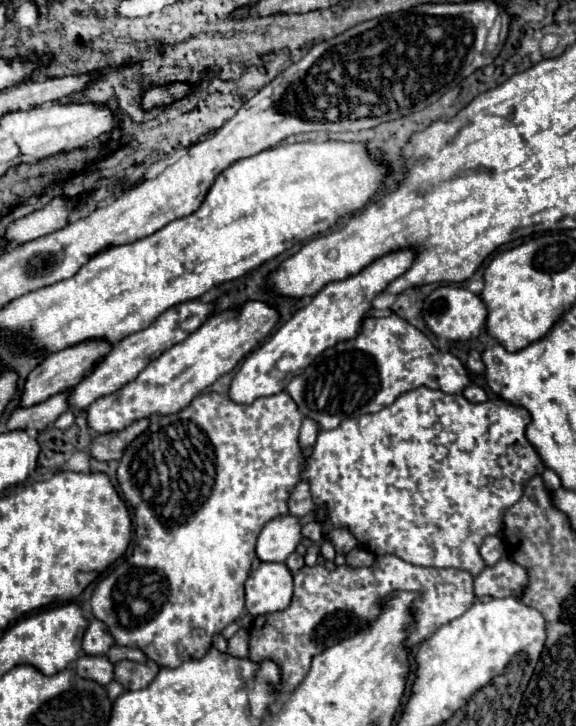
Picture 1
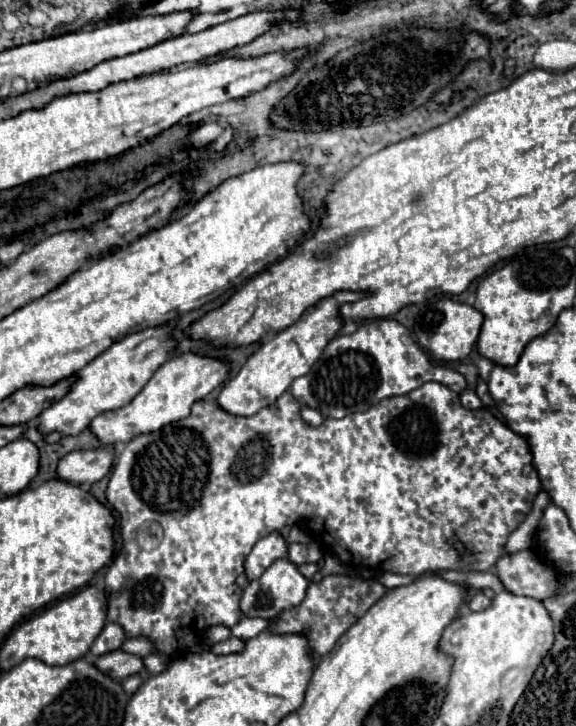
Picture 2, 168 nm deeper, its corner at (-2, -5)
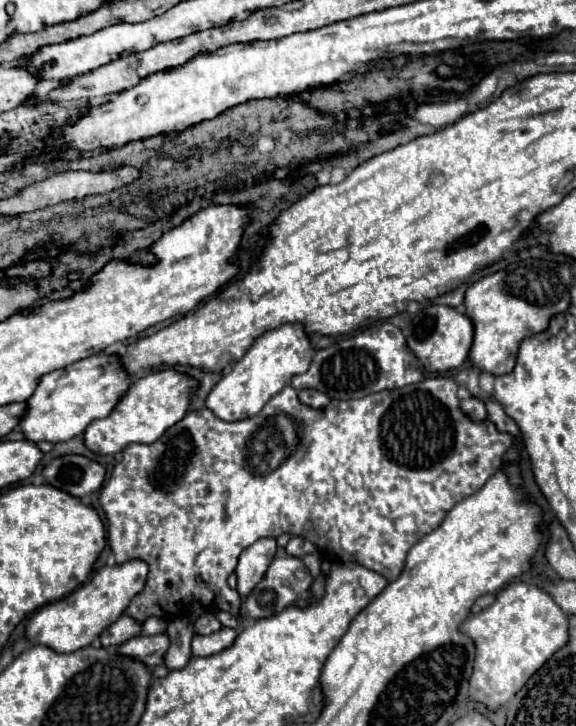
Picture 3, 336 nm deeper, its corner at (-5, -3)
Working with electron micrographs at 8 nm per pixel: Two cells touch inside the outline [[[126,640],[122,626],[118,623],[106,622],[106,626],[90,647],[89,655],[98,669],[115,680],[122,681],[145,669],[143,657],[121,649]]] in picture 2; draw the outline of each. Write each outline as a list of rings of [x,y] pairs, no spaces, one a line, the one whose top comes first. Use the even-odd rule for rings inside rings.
[[[106,622],[106,626],[90,647],[89,655],[92,659],[98,658],[105,653],[122,648],[126,640],[126,633],[122,626],[118,623]]]
[[[120,649],[105,653],[98,658],[93,659],[98,669],[103,673],[109,674],[110,678],[115,680],[124,680],[136,674],[139,674],[142,669],[145,669],[143,657],[127,653]]]

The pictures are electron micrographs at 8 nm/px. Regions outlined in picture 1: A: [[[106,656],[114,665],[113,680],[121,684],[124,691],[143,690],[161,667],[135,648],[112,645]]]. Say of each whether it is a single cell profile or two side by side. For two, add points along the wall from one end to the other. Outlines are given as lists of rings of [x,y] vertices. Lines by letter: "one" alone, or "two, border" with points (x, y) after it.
A: two, border (146, 658), (144, 661), (121, 659), (115, 665)

